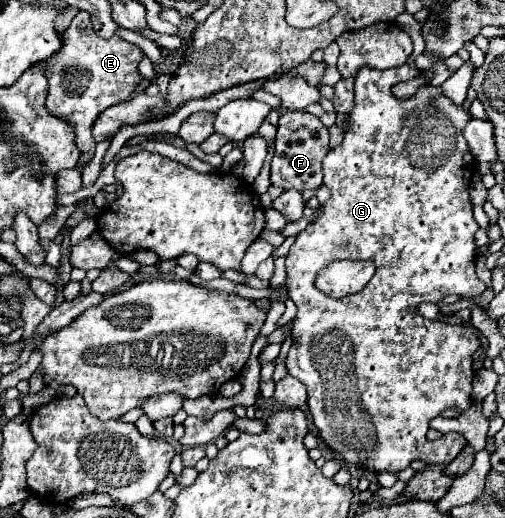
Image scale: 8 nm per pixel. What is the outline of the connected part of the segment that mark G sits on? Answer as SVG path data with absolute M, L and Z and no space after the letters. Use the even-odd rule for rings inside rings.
M403 65L403 67L393 67L387 71L379 71L379 69L371 69L371 67L363 67L359 69L359 75L355 77L355 107L351 111L351 127L345 133L345 139L339 147L335 147L327 159L323 161L323 183L331 189L331 197L325 201L323 209L323 217L317 219L313 225L309 225L305 231L301 231L297 235L297 241L293 243L289 255L287 255L287 285L289 285L289 297L295 301L297 305L297 315L293 319L293 347L289 349L289 355L285 359L287 371L299 379L305 387L307 387L307 405L309 411L313 415L313 423L319 429L319 435L323 439L323 443L327 445L331 455L341 455L341 459L349 465L357 465L363 469L373 469L375 473L399 473L403 469L407 469L413 461L423 461L427 465L449 465L459 453L461 449L467 445L467 439L461 433L447 433L437 441L427 441L427 423L435 417L439 417L445 409L453 407L459 413L465 413L471 407L471 391L473 391L473 353L481 347L481 331L473 327L471 321L463 321L457 325L445 323L445 321L431 321L425 319L417 313L417 305L419 303L439 303L449 295L459 295L461 299L467 299L471 305L477 305L475 299L483 295L485 291L485 283L477 277L475 273L475 233L479 229L477 221L473 219L473 211L471 211L471 199L469 199L469 185L471 185L471 177L473 171L477 169L477 163L473 159L473 155L469 153L467 141L463 139L463 127L469 119L469 115L465 113L463 107L453 105L443 93L441 87L431 87L425 85L421 87L413 97L409 99L399 99L391 93L391 87L399 81L409 81L417 75L419 71L415 67ZM405 113L413 113L417 117L417 121L413 121L411 125L403 125L401 117ZM331 259L371 259L377 267L375 275L371 277L371 281L365 285L365 289L361 289L359 293L335 299L325 295L323 291L315 289L313 281L317 277L317 273L331 263Z

